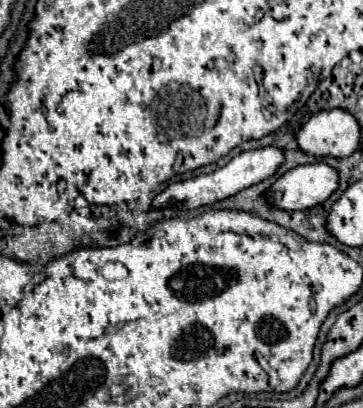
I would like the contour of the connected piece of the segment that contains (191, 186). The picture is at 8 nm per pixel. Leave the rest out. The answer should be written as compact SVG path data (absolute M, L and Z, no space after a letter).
M276 145L242 151L240 155L236 155L234 159L230 159L224 167L220 167L220 169L208 173L208 175L198 175L198 177L192 177L192 179L186 179L186 181L170 183L170 187L166 187L166 191L162 191L160 195L156 195L154 207L178 205L178 207L186 207L186 209L196 209L200 205L212 205L216 201L232 197L238 191L244 191L244 189L248 189L248 187L252 187L252 185L256 185L256 183L272 177L282 163L284 163L284 153Z

